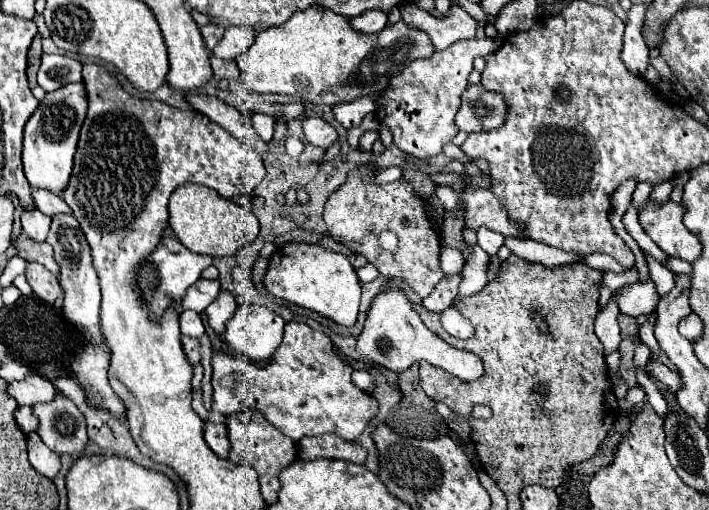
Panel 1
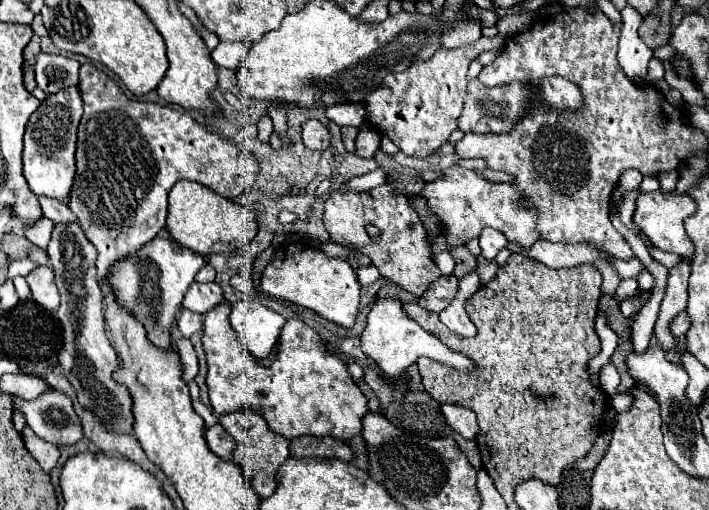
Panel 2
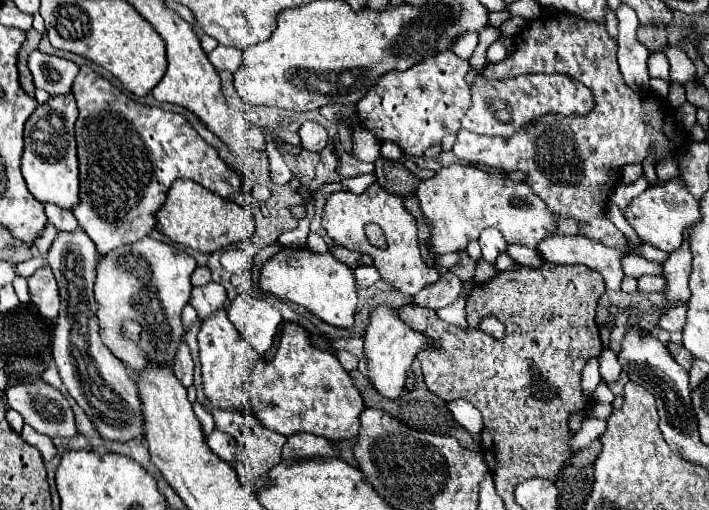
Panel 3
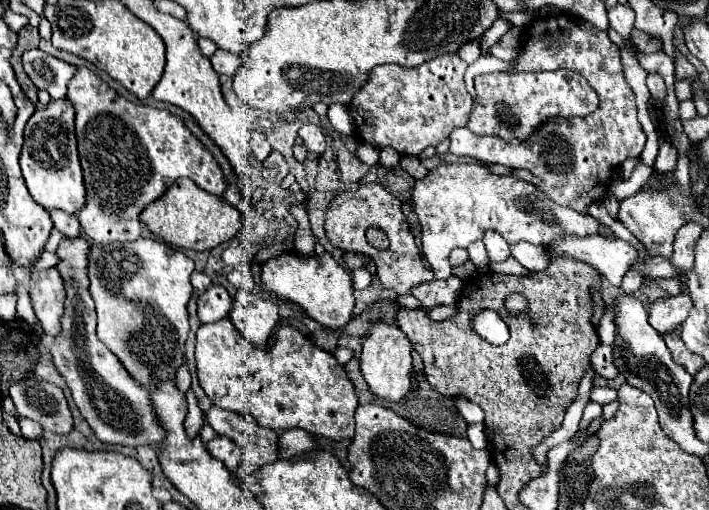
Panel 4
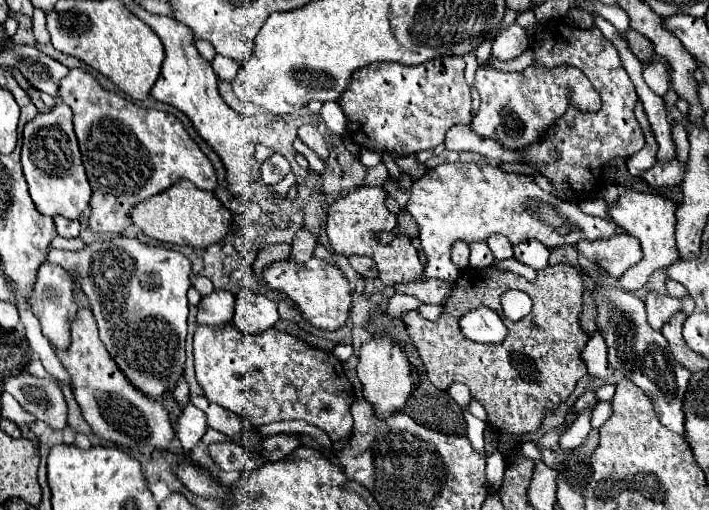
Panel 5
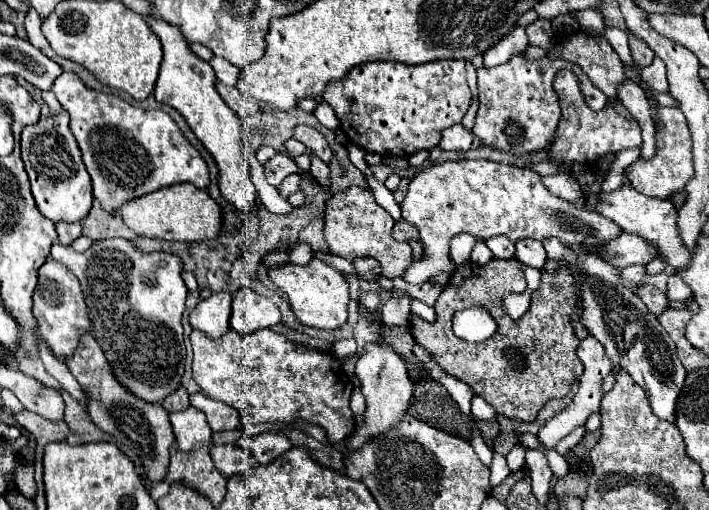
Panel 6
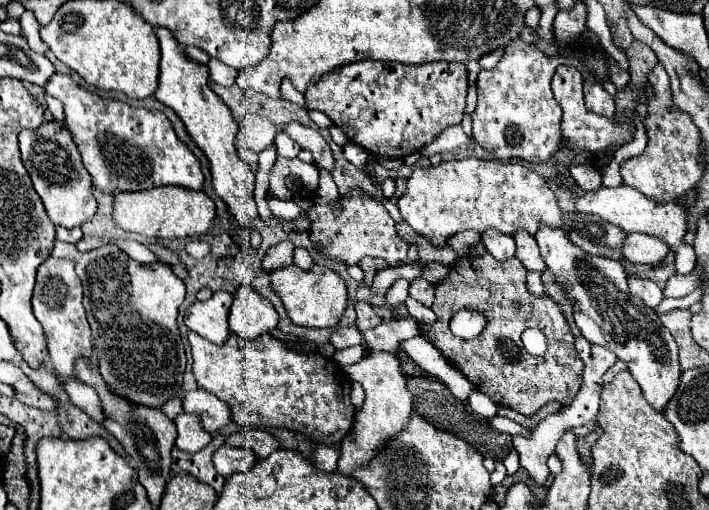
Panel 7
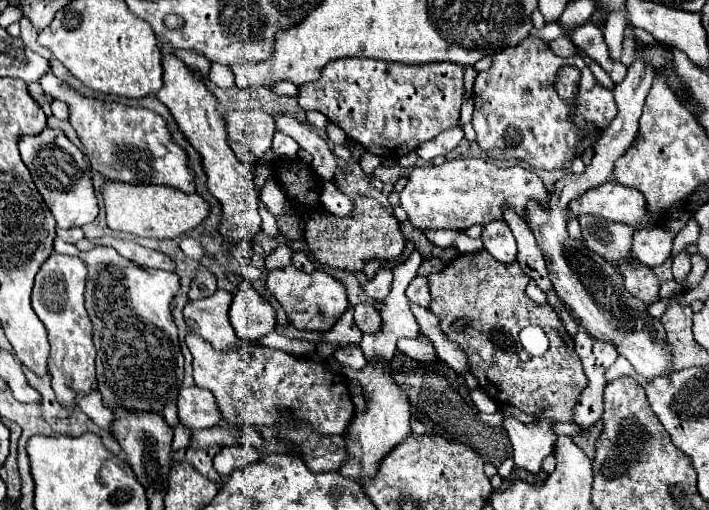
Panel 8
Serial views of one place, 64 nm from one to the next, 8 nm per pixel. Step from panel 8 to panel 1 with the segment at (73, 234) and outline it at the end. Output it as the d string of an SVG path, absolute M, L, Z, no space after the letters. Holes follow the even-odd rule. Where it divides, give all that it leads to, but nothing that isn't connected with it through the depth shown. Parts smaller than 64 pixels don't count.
M36 188L36 190L32 190L32 198L36 202L36 208L40 212L44 212L46 216L54 216L54 214L60 214L60 212L70 212L70 206L64 202L64 198L60 194Z

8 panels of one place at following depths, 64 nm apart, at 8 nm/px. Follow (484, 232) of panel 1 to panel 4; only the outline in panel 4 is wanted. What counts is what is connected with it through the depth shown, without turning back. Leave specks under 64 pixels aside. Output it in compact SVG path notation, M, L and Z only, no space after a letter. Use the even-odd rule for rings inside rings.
M492 230L486 232L484 244L486 244L486 252L488 252L490 262L500 262L500 260L506 260L510 256L510 252L508 252L510 246L498 232L492 232Z

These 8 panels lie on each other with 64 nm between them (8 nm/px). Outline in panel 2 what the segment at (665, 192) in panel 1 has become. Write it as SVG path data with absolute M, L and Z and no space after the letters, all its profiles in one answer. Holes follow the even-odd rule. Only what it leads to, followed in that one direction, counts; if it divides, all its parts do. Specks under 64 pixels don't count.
M672 170L672 172L664 172L664 176L658 178L660 182L660 192L672 192L676 188L676 182L678 182L678 172Z

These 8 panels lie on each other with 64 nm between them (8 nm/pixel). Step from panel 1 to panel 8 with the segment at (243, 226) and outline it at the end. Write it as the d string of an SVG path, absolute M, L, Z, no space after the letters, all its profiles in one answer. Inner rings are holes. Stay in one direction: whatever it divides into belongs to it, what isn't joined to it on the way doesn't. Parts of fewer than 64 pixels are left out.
M106 182L102 194L106 204L108 226L112 230L142 238L162 240L184 236L186 232L200 226L210 214L210 204L200 194L186 194L170 186L130 186L120 182Z

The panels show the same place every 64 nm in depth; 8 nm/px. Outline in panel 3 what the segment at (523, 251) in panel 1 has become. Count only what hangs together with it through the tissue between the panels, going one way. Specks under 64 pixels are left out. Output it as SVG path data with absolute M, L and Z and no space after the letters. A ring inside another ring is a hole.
M546 236L536 250L544 262L556 266L586 264L604 276L606 288L620 290L620 282L624 278L620 260L624 254L616 252L616 248L608 248L586 236Z

